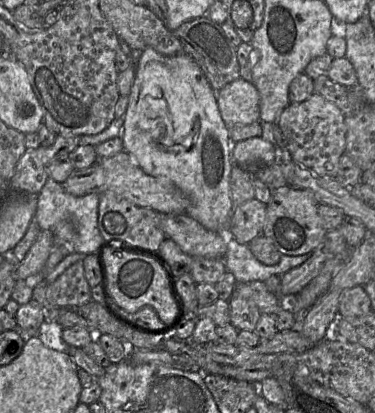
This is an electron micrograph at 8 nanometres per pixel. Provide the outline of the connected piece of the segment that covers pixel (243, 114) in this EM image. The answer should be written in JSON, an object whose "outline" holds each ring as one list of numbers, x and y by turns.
{"outline":[[239,77,217,91,216,96,227,127,260,121,260,94,252,82]]}

